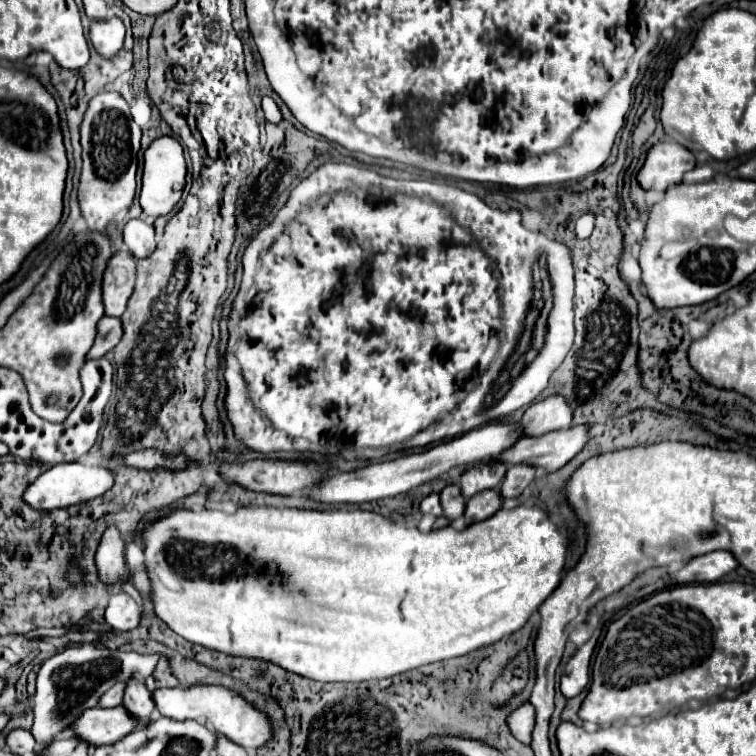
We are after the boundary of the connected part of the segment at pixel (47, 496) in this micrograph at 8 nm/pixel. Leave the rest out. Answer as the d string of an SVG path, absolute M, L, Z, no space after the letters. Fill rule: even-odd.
M61 463L51 469L47 469L41 477L37 477L35 483L29 485L25 491L23 499L33 507L33 509L59 509L59 507L69 507L75 503L83 503L89 499L95 499L109 491L115 483L113 473L107 467L89 467L81 463Z

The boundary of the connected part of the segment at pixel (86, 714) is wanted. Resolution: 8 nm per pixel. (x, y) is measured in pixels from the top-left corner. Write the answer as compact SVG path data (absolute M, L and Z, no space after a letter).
M113 707L113 709L87 709L75 719L69 729L73 731L79 741L85 741L93 747L99 745L113 745L125 735L129 735L139 723L127 715L125 707Z

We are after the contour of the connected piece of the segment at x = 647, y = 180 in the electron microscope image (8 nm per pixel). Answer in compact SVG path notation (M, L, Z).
M661 141L657 145L653 145L647 153L647 159L645 159L645 165L643 169L639 171L637 179L639 179L639 185L647 191L667 191L667 187L671 185L677 185L681 183L683 175L687 171L691 171L695 167L695 155L691 151L687 151L687 147L675 143L675 141Z

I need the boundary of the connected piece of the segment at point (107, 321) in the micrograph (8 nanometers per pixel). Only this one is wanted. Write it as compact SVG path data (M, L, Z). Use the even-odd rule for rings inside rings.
M103 317L97 327L95 345L91 347L87 359L99 359L99 357L107 355L111 349L115 349L115 345L119 343L121 337L123 337L121 319L119 317Z

